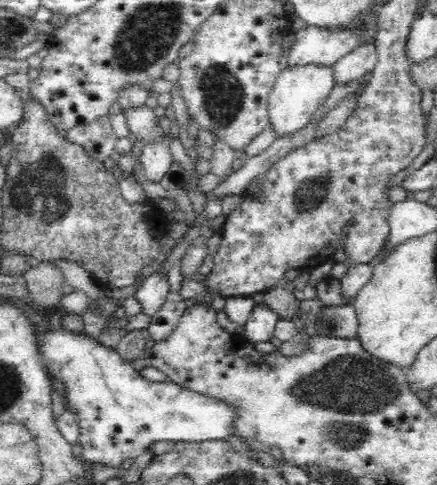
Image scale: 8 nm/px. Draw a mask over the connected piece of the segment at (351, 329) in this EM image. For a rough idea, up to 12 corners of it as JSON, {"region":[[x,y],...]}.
{"region":[[353,302],[325,304],[320,334],[358,339]]}

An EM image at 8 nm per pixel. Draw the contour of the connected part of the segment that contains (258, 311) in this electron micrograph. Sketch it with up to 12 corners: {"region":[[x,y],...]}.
{"region":[[266,302],[256,303],[241,340],[268,341],[279,316]]}

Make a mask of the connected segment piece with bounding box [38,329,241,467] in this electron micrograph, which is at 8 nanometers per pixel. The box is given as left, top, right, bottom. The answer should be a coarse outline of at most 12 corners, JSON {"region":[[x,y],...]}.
{"region":[[41,330],[89,462],[237,436],[241,405]]}

